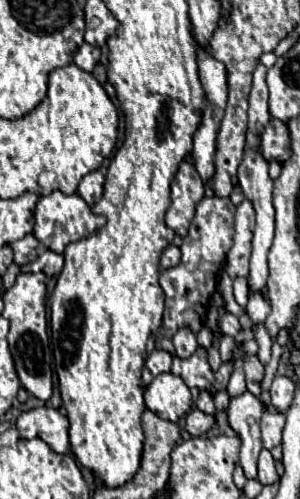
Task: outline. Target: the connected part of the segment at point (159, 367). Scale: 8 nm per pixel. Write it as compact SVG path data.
M153 350L143 368L143 386L147 386L157 374L169 372L171 360L173 360L173 354L169 354L167 350Z

